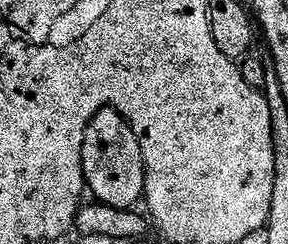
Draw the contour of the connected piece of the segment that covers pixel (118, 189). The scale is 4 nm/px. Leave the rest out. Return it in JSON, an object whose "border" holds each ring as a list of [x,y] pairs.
{"border":[[[100,110],[87,124],[83,136],[83,148],[81,149],[81,170],[85,173],[85,186],[94,194],[92,196],[98,203],[109,205],[111,208],[132,210],[137,206],[136,202],[142,201],[145,193],[145,165],[143,164],[143,152],[139,140],[135,136],[132,124],[119,112],[114,110]]]}

